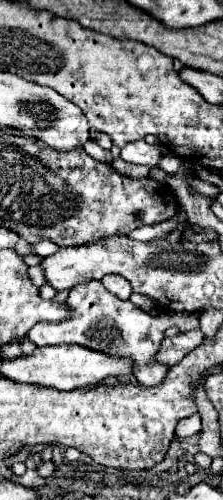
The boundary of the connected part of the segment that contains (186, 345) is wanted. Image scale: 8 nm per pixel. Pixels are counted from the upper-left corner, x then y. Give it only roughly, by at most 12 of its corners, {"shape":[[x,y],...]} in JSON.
{"shape":[[202,332],[162,340],[158,356],[168,368],[202,344]]}

